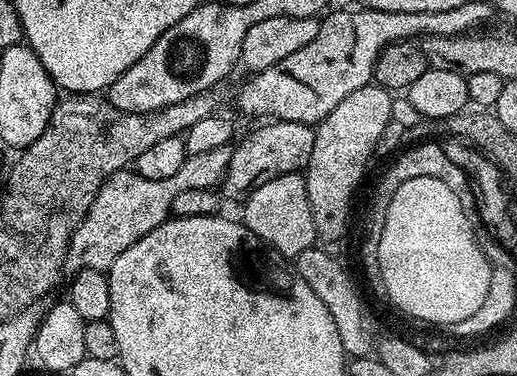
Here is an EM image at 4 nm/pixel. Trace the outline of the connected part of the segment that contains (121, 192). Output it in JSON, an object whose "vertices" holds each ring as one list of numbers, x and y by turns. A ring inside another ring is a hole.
{"vertices":[[229,144,218,146,216,150,207,150,204,154,186,155,183,166,171,174,171,178,143,178,135,170,122,170,111,174,107,182,95,194,95,202,87,210,81,225,73,232,69,240,69,255,65,257,65,266,70,273,82,268,100,268,107,270,127,250,127,246,135,246,143,234,151,234,155,226,170,219,175,194,183,190,216,189,225,179,225,171,233,157,234,149]]}

